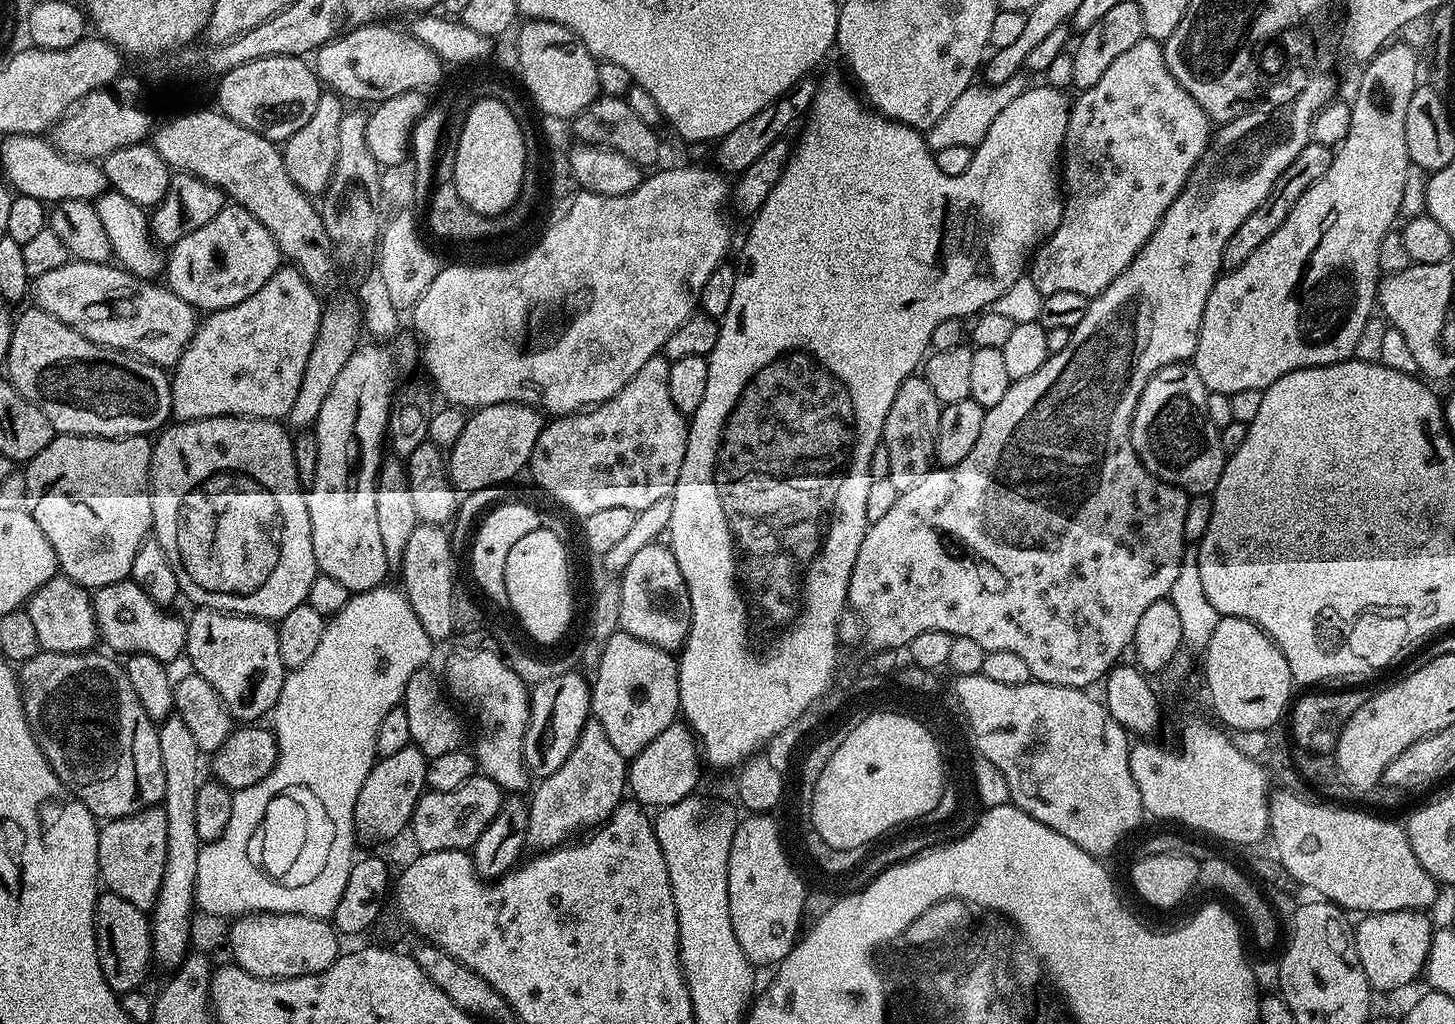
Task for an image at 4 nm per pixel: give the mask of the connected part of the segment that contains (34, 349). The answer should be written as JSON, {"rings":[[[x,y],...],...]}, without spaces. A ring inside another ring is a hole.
{"rings":[[[29,306],[21,316],[15,317],[6,371],[7,379],[46,414],[53,429],[60,434],[105,438],[142,436],[163,429],[172,416],[172,386],[165,369],[118,348],[104,348],[35,306]]]}

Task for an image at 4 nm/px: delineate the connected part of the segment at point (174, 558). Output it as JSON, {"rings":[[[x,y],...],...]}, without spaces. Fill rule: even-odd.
{"rings":[[[211,416],[205,420],[176,422],[165,427],[155,437],[150,473],[152,532],[154,539],[162,546],[162,550],[166,550],[166,558],[170,558],[170,566],[174,566],[174,574],[178,578],[181,593],[185,597],[189,596],[194,602],[193,605],[210,608],[217,612],[226,612],[233,616],[253,616],[259,620],[278,622],[283,616],[290,614],[290,610],[294,610],[307,601],[310,594],[310,582],[314,582],[318,569],[312,545],[308,498],[305,489],[300,487],[298,470],[294,466],[292,442],[293,437],[283,423],[247,416]]]}

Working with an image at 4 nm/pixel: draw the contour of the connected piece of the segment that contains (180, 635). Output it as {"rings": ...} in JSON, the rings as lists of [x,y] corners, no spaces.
{"rings":[[[131,578],[119,580],[105,588],[95,589],[92,609],[96,615],[99,639],[113,648],[111,651],[135,654],[145,652],[158,658],[165,666],[185,655],[188,646],[188,626],[183,619],[168,616]]]}

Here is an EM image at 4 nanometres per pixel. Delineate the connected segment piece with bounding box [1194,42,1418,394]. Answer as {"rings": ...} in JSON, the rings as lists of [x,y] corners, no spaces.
{"rings":[[[1392,42],[1381,48],[1373,60],[1363,65],[1364,73],[1360,76],[1356,97],[1351,97],[1350,100],[1352,105],[1350,130],[1344,141],[1335,149],[1330,162],[1330,170],[1326,170],[1326,174],[1322,174],[1322,178],[1318,178],[1318,182],[1314,182],[1314,186],[1310,186],[1310,190],[1306,190],[1302,198],[1294,202],[1294,210],[1290,210],[1286,222],[1282,222],[1282,226],[1278,226],[1278,230],[1274,230],[1274,234],[1270,234],[1270,238],[1266,238],[1266,242],[1262,242],[1262,246],[1258,246],[1258,250],[1254,250],[1254,254],[1250,254],[1250,258],[1242,262],[1242,266],[1217,276],[1216,284],[1210,290],[1210,298],[1206,298],[1206,310],[1202,314],[1202,326],[1198,334],[1198,346],[1194,357],[1194,367],[1198,378],[1202,378],[1209,392],[1231,394],[1238,390],[1263,390],[1274,382],[1278,382],[1278,378],[1294,370],[1330,366],[1343,360],[1353,359],[1357,355],[1356,347],[1364,336],[1364,327],[1372,316],[1372,308],[1374,312],[1378,304],[1378,285],[1382,279],[1378,266],[1378,246],[1382,246],[1382,238],[1386,238],[1386,234],[1393,231],[1395,224],[1392,223],[1395,222],[1396,216],[1401,215],[1403,191],[1410,173],[1410,161],[1406,150],[1406,109],[1410,107],[1410,98],[1418,86],[1416,52],[1408,44],[1396,43]]]}

